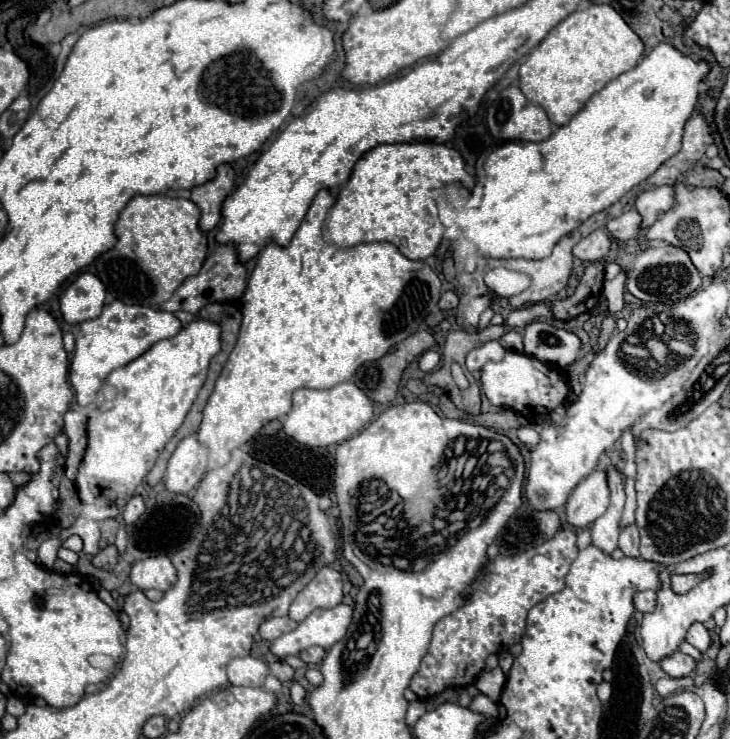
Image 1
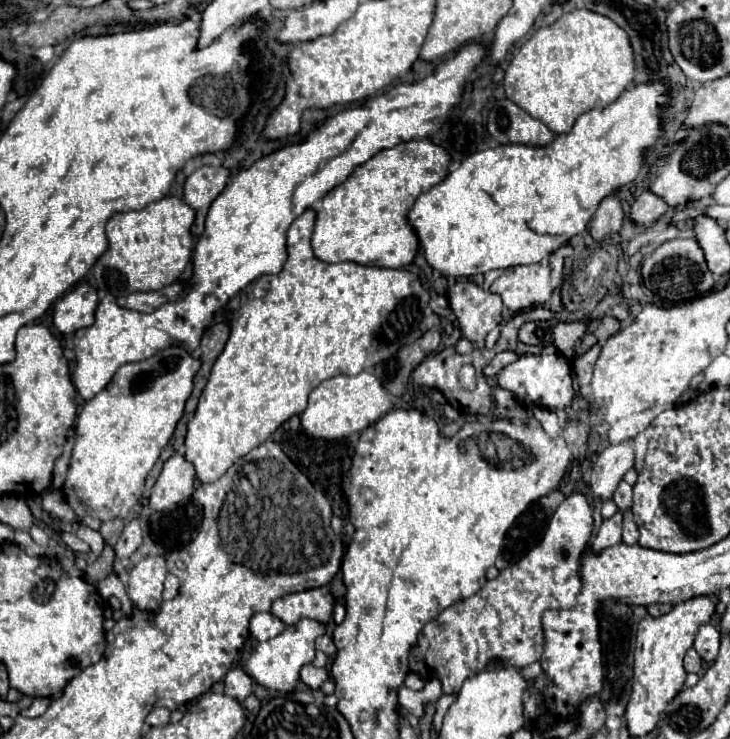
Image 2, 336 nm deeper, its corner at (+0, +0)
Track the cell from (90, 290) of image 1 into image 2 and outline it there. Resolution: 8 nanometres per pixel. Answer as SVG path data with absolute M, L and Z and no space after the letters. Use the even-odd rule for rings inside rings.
M81 283L58 299L52 311L52 329L56 334L69 335L93 325L97 295L91 285Z

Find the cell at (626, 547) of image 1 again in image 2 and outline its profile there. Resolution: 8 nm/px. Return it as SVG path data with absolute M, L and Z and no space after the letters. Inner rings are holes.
M621 481L619 485L617 485L617 489L613 491L613 501L615 501L615 505L623 511L623 509L629 509L631 507L631 491L633 491L633 487L629 485L629 483L625 483L625 481Z

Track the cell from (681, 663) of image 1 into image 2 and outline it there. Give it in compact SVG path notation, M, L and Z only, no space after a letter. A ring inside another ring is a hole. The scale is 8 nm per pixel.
M689 649L685 655L685 671L687 673L699 673L701 671L701 659L695 649Z

